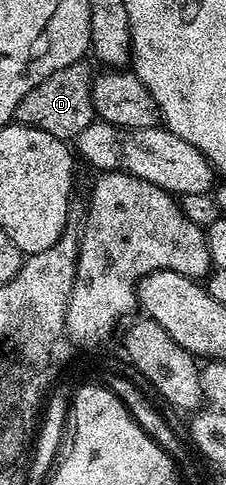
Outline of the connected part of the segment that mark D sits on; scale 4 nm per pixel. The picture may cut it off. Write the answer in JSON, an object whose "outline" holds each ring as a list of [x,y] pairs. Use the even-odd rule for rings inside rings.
{"outline":[[[82,61],[75,65],[67,65],[67,69],[59,69],[59,73],[51,73],[47,81],[35,85],[23,101],[17,106],[16,122],[26,123],[28,127],[43,129],[43,133],[51,133],[51,137],[59,137],[66,141],[76,140],[87,125],[95,122],[93,109],[93,81],[95,71]]]}

